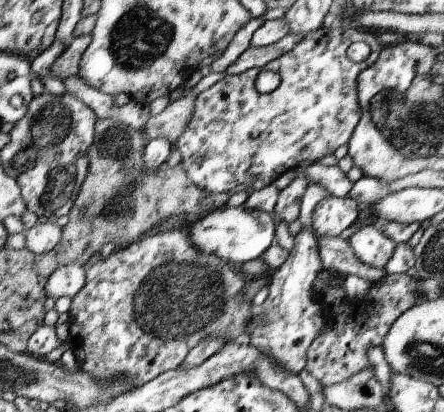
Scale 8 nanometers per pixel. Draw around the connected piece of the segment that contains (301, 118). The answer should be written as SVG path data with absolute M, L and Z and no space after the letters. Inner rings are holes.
M344 24L340 28L324 28L320 26L314 32L302 36L302 40L292 46L286 54L278 56L276 60L268 62L262 70L276 72L280 76L280 84L270 94L260 94L254 88L260 68L252 68L238 76L224 76L220 82L210 86L208 90L200 92L194 100L192 120L188 122L186 130L180 134L176 148L182 156L182 170L186 172L188 180L212 194L224 194L236 186L252 186L256 180L270 180L274 182L280 174L288 170L296 170L302 162L318 162L322 156L334 154L334 150L342 144L348 144L362 112L358 106L358 90L356 78L362 70L370 68L376 58L380 56L382 46L378 44L376 36L370 30ZM352 42L366 42L370 48L370 56L360 64L354 64L346 58L346 48Z

